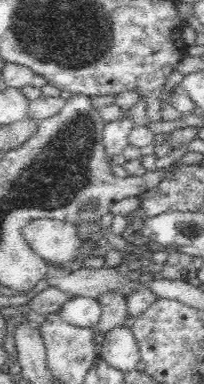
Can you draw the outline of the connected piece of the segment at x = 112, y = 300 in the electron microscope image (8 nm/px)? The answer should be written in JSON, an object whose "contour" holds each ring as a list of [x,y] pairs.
{"contour":[[[107,291],[96,296],[96,301],[101,308],[98,324],[94,327],[98,336],[110,332],[112,328],[124,324],[127,317],[127,300],[124,294],[118,291]]]}

